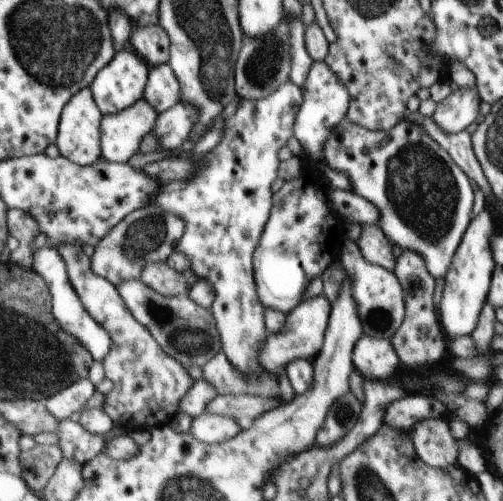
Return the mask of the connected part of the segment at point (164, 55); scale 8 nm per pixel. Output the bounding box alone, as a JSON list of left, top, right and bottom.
[130,23,170,66]

